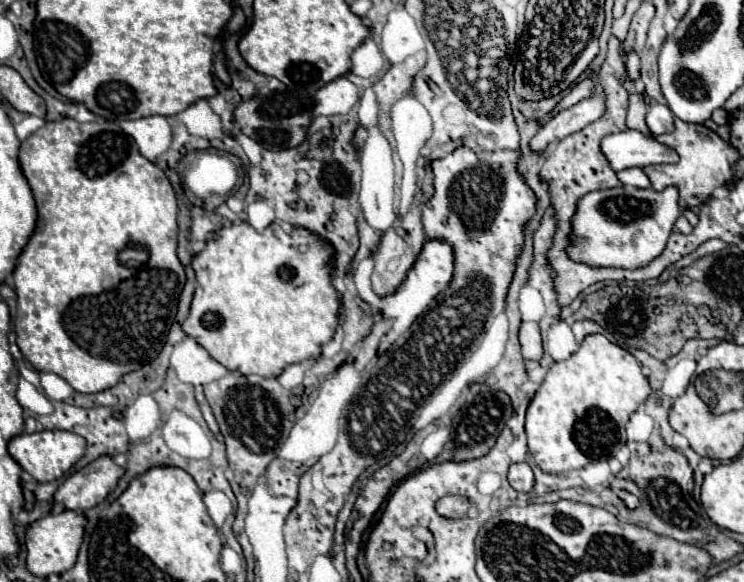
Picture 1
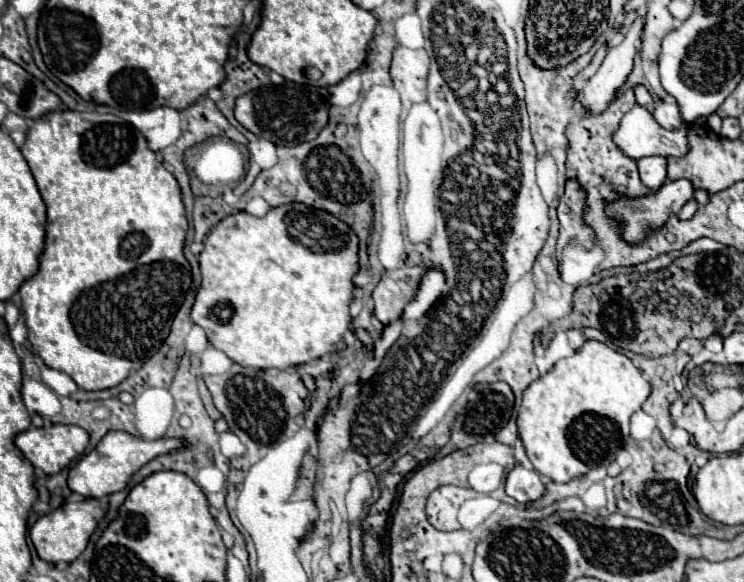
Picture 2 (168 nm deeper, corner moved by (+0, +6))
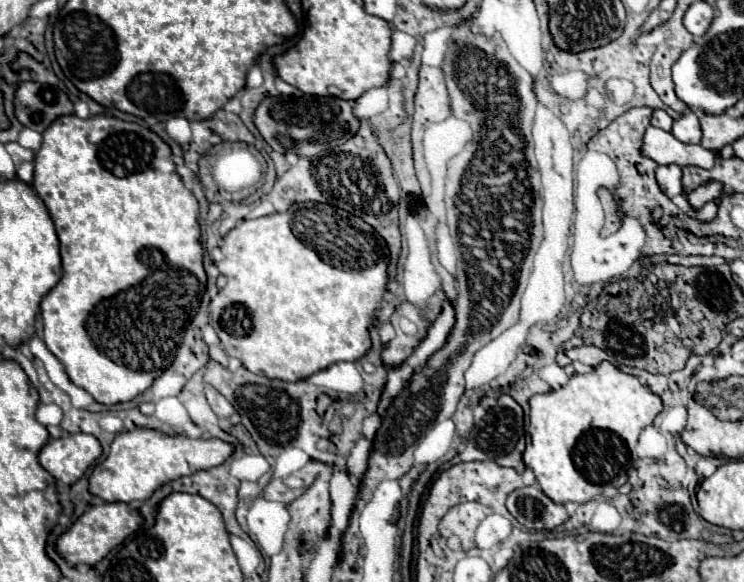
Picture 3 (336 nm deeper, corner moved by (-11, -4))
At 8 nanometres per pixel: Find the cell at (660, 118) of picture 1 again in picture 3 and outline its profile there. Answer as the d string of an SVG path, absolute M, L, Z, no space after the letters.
M687 109L677 121L673 121L671 133L681 141L681 143L699 143L701 141L701 127L697 115Z

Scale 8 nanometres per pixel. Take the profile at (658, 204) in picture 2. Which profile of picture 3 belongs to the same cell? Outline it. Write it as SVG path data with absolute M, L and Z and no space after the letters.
M711 181L711 183L705 183L705 185L697 187L695 191L691 191L691 193L687 195L687 201L689 201L689 205L691 205L693 209L701 209L705 203L717 199L719 195L721 195L721 183Z

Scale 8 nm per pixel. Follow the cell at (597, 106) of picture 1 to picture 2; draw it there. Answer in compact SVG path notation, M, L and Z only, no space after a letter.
M636 19L632 23L626 39L618 47L612 47L608 51L608 55L602 61L596 75L590 77L582 85L582 105L590 113L594 113L594 115L602 113L616 99L620 85L626 81L626 77L632 71L634 55L640 47L642 29L644 29L644 21Z

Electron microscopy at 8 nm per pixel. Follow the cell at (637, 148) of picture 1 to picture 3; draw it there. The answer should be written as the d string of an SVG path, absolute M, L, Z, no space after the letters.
M653 125L647 127L643 135L641 153L653 159L659 165L697 165L703 169L711 169L715 161L715 153L703 149L701 145L689 145L677 141L671 133L657 129Z

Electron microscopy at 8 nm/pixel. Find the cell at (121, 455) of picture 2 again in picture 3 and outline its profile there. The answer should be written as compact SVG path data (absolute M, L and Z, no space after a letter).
M135 429L119 433L111 443L109 457L95 465L89 477L89 493L101 497L107 503L141 503L153 495L163 483L179 479L183 475L193 475L201 469L211 469L221 465L233 453L233 445L221 439L187 439L169 437L151 429Z

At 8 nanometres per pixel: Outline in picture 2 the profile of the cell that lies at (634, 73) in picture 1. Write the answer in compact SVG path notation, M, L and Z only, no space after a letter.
M638 85L638 87L634 89L634 93L636 93L636 101L640 103L640 107L644 107L644 109L648 109L648 111L652 113L652 109L654 109L654 101L652 101L652 97L648 95L646 87Z

